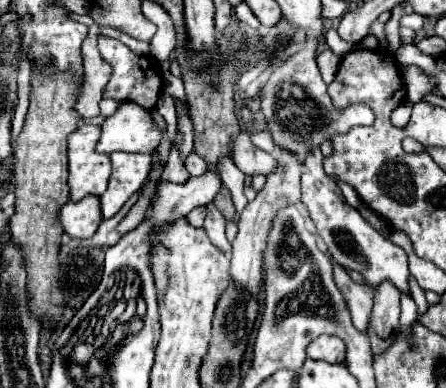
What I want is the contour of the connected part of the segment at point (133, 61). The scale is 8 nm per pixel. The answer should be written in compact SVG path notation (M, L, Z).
M107 35L97 37L97 47L99 47L103 61L107 61L113 69L107 89L103 91L103 97L117 99L117 101L133 101L137 105L143 105L145 109L153 109L163 91L163 77L161 77L161 67L157 65L157 61L151 55L135 55L119 39L113 39Z

